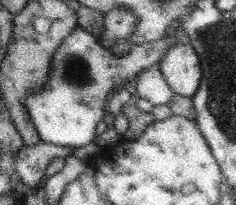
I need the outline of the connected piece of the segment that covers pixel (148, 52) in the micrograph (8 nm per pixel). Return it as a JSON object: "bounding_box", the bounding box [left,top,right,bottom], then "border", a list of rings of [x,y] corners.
{"bounding_box":[24,25,173,148],"border":[[[78,25],[74,26],[53,51],[49,61],[47,80],[40,87],[28,92],[27,97],[24,98],[24,107],[28,110],[28,118],[33,123],[39,141],[58,147],[73,148],[82,147],[92,142],[100,130],[99,123],[104,116],[102,108],[104,101],[106,101],[106,95],[118,85],[130,87],[137,73],[157,65],[164,52],[172,45],[173,42],[164,42],[162,38],[158,38],[140,45],[134,44],[128,53],[118,57],[110,52],[110,49],[102,47],[102,44],[99,44],[97,38],[91,33],[86,32]]]}

